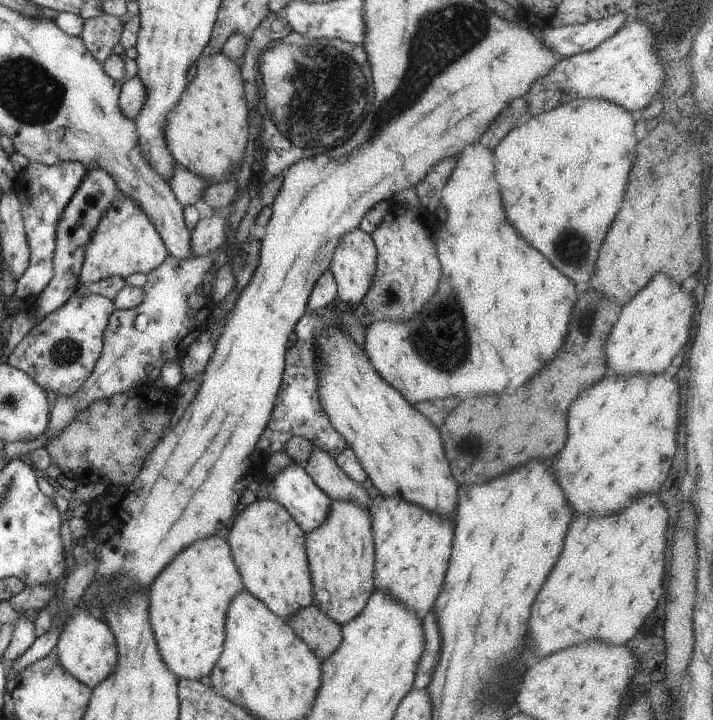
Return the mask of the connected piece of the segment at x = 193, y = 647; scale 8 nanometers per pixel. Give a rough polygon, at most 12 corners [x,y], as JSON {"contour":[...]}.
{"contour":[[219,536],[147,586],[148,621],[179,680],[211,672],[243,590]]}

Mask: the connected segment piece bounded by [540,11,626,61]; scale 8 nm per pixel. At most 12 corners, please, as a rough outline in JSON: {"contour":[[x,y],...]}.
{"contour":[[619,11],[581,24],[543,28],[563,57],[591,50],[625,21]]}

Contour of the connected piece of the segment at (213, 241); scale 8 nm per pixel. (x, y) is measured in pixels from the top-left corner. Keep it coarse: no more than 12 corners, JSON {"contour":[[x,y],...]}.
{"contour":[[213,214],[190,229],[190,254],[214,254],[226,241],[226,222]]}

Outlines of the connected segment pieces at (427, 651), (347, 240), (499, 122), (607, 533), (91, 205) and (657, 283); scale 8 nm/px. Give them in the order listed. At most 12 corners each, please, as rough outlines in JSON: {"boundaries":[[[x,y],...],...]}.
{"boundaries":[[[430,610],[422,619],[425,648],[413,688],[423,688],[439,658],[439,628]],[[359,228],[337,241],[328,267],[336,295],[359,303],[376,248]],[[523,97],[509,101],[481,135],[494,148],[518,124],[527,105]],[[655,494],[577,514],[531,606],[537,658],[619,646],[665,592]],[[89,169],[56,222],[35,324],[79,284],[84,250],[119,190]],[[654,274],[621,306],[605,375],[661,373],[693,299]]]}

